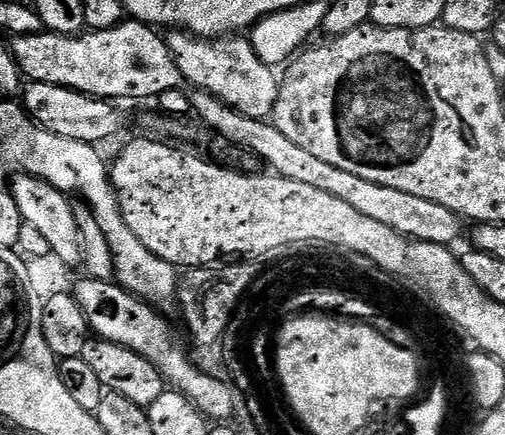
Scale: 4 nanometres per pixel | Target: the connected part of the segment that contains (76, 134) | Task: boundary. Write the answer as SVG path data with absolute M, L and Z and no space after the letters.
M47 81L26 82L19 95L19 103L38 127L47 133L55 133L55 137L101 145L104 139L109 139L121 131L121 111L116 102L96 99L94 95L63 85L47 85Z

